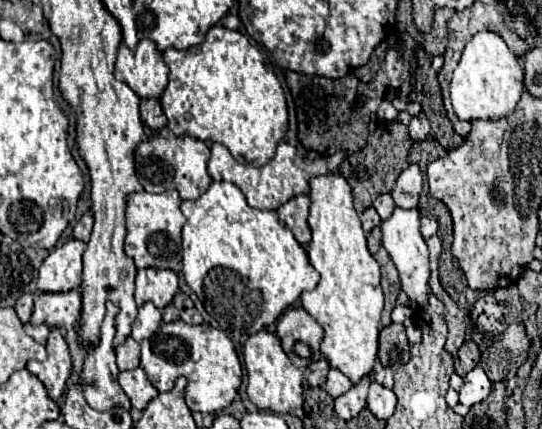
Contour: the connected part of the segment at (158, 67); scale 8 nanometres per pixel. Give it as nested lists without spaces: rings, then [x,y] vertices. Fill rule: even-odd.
[[[142,40],[132,50],[120,44],[114,76],[128,84],[140,98],[158,100],[168,84],[168,66],[152,40]]]

